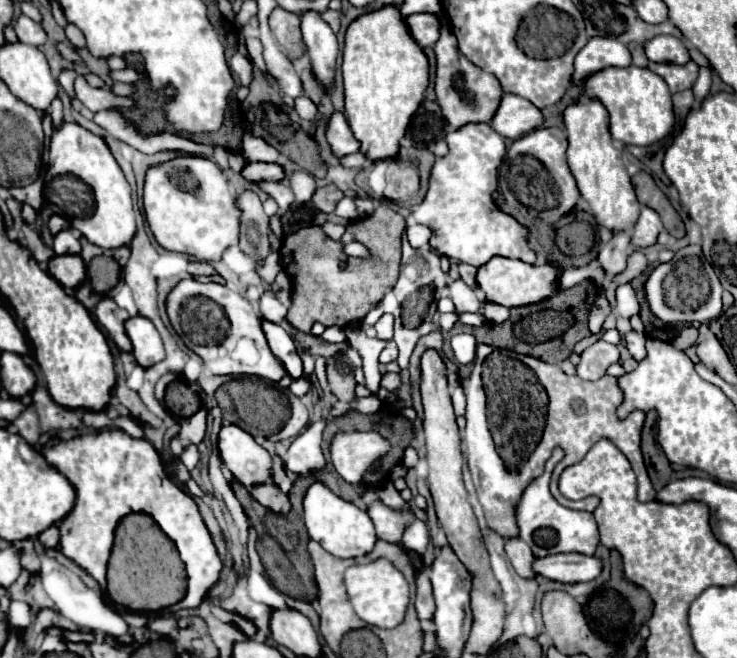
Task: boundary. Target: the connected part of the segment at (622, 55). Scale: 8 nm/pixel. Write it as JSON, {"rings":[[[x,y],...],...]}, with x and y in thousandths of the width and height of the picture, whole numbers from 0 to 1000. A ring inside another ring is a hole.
{"rings":[[[802,58],[780,85],[777,122],[791,122],[796,112],[813,109],[824,100],[853,100],[856,82],[848,67],[834,58]]]}

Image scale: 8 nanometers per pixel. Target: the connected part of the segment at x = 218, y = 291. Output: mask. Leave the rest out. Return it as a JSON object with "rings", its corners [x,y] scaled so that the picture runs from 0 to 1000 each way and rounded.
{"rings":[[[265,422],[246,426],[227,450],[225,473],[248,523],[262,532],[289,568],[338,568],[368,581],[379,581],[387,571],[384,556],[368,538],[354,486],[343,474],[341,462],[322,444],[294,429],[270,429]]]}

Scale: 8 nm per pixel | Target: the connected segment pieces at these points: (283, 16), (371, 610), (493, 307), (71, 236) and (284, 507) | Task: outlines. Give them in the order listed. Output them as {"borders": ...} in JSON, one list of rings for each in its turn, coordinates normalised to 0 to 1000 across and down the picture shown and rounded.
{"borders":[[[[373,12],[365,24],[365,40],[370,46],[370,52],[376,55],[379,67],[389,73],[392,85],[408,85],[414,70],[408,64],[408,52],[406,52],[406,24],[398,18],[389,18],[384,12]]],[[[509,851],[495,860],[476,860],[468,869],[468,891],[482,933],[501,951],[536,954],[547,945],[550,927],[555,921],[555,891],[547,872],[531,854]]],[[[657,460],[657,480],[665,491],[680,492],[685,489],[691,480],[691,470],[676,462]]],[[[83,350],[75,359],[72,380],[75,380],[75,386],[107,386],[110,383],[110,371],[107,371],[107,362],[102,359],[102,353]]],[[[360,729],[357,736],[343,739],[338,748],[351,766],[357,766],[360,772],[365,772],[376,781],[389,781],[395,775],[392,757],[370,736],[370,729]]]]}

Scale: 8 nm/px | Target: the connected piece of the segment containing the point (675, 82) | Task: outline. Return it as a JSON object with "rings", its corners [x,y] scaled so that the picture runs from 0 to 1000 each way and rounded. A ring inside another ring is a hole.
{"rings":[[[881,94],[881,106],[894,112],[908,137],[916,143],[916,140],[924,140],[924,137],[932,137],[943,128],[946,122],[946,106],[948,100],[943,100],[943,94],[932,94],[927,100],[919,100],[919,97],[891,97],[891,94]]]}

